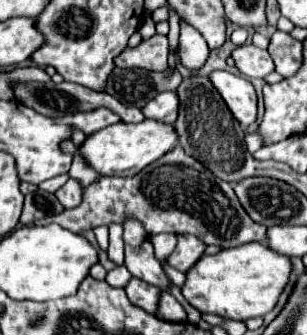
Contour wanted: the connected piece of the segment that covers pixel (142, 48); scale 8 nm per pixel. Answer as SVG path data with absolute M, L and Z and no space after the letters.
M153 35L151 39L143 39L137 47L125 47L121 55L117 55L117 67L141 67L147 71L165 71L169 55L167 35Z

